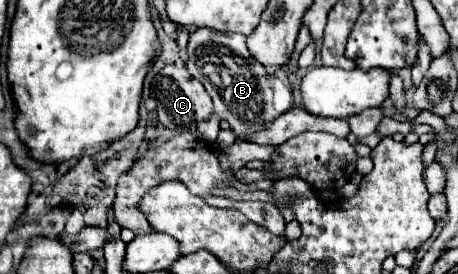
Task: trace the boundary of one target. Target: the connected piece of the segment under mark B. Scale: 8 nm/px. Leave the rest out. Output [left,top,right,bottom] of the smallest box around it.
[186,29,294,143]

